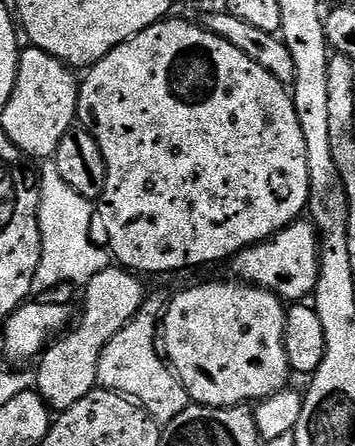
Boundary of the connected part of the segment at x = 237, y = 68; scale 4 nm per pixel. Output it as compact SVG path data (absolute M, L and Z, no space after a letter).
M168 16L154 22L137 36L125 40L113 52L99 60L96 66L82 75L79 88L78 125L89 131L105 156L107 179L105 192L97 206L97 218L103 221L107 233L106 245L120 267L143 274L171 274L174 270L191 270L194 266L207 266L210 262L223 262L235 257L242 250L256 246L273 237L286 226L304 217L311 200L309 188L309 160L305 156L305 135L301 133L301 120L297 120L297 108L291 99L291 90L277 81L261 64L253 64L241 48L233 48L229 40L221 40L206 25L186 22L183 18Z

